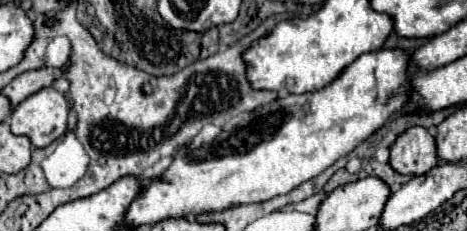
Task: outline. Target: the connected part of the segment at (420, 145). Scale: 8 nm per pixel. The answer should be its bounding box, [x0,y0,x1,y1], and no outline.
[391,127,437,175]

